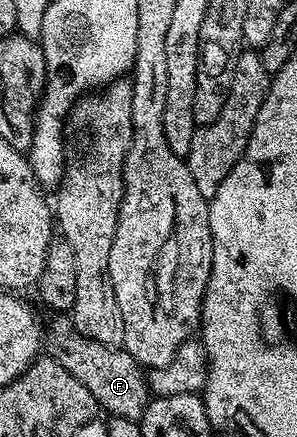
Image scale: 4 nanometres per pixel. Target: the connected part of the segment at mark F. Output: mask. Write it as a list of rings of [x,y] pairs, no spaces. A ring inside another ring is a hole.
[[[56,315],[52,322],[47,322],[46,336],[42,345],[47,356],[53,357],[90,395],[94,395],[97,406],[104,409],[106,414],[113,417],[121,416],[124,419],[139,421],[144,414],[144,409],[150,400],[150,390],[148,388],[148,378],[145,370],[134,360],[123,347],[103,345],[89,337],[83,337],[76,325],[72,322],[71,316]]]

